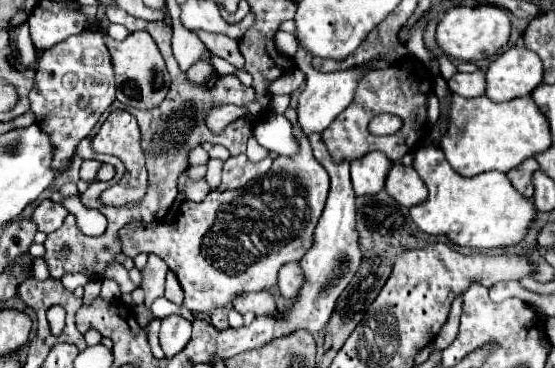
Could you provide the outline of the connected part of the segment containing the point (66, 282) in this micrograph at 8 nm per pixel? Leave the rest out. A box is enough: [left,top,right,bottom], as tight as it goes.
[61,273,87,291]

